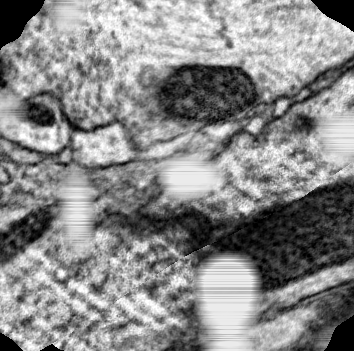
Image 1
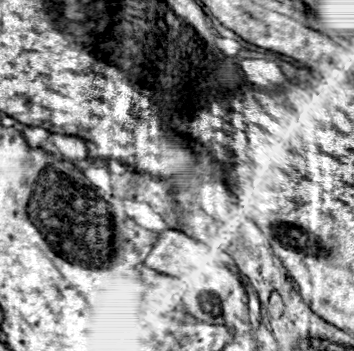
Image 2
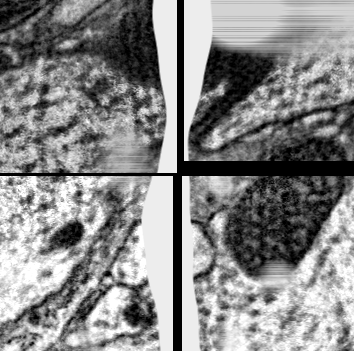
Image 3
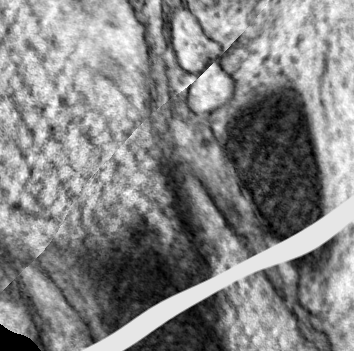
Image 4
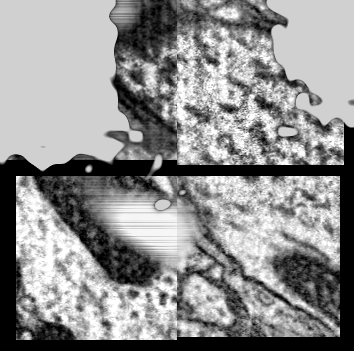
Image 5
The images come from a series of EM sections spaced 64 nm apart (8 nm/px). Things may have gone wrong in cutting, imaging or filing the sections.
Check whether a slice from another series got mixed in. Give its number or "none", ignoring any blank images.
none

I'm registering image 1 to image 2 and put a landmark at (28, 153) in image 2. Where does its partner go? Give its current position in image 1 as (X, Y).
(275, 91)

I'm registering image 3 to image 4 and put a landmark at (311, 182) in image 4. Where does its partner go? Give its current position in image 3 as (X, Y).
(319, 216)

